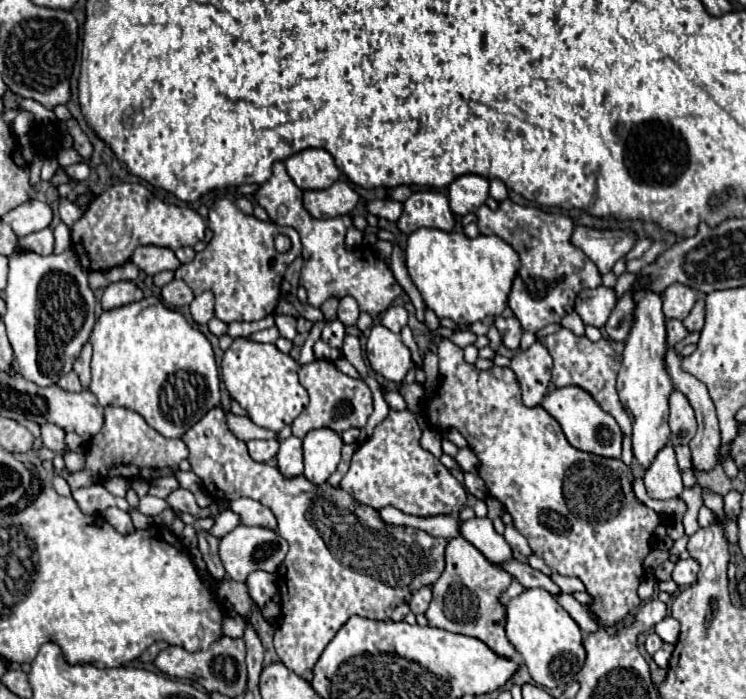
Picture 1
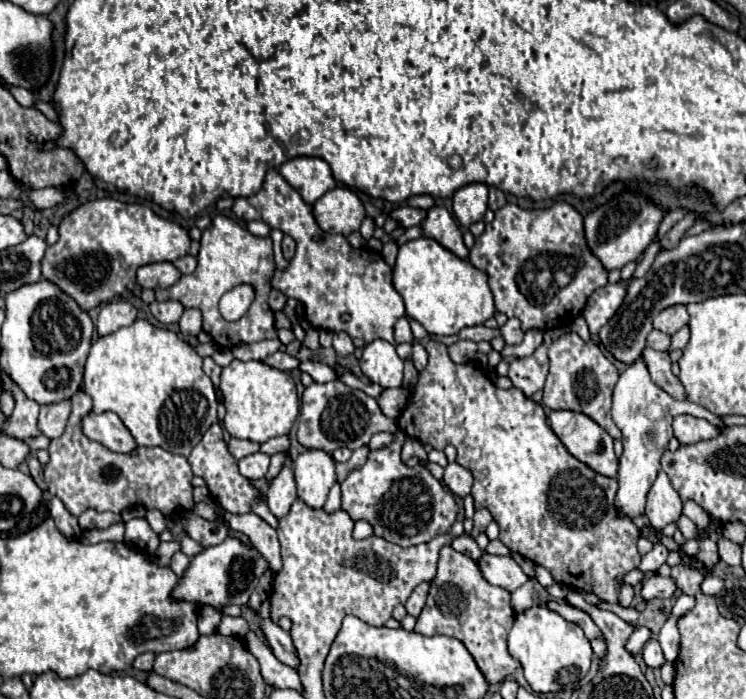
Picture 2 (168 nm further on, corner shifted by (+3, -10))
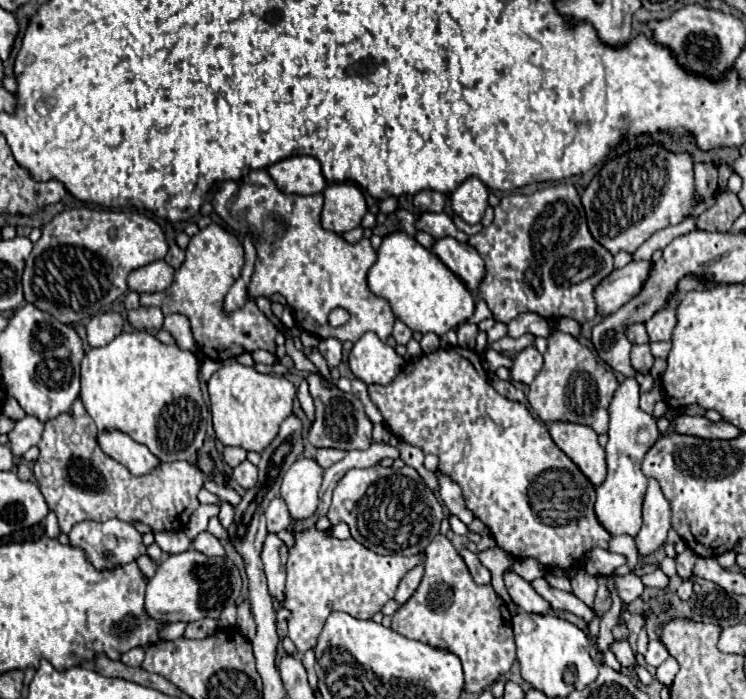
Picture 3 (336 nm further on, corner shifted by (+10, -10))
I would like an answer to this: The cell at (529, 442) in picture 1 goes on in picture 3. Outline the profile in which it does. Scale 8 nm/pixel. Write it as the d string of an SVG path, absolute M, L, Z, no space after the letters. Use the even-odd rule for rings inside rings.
M455 346L455 348L439 348L431 354L423 354L419 356L417 362L407 362L403 366L403 370L393 378L391 384L387 386L379 386L379 384L369 384L367 386L367 392L369 392L369 398L373 400L373 404L379 408L385 424L389 426L389 430L401 438L403 442L407 444L413 444L417 448L421 448L425 454L435 454L439 458L439 472L445 474L449 480L453 480L455 484L461 486L463 490L463 498L465 498L465 504L467 508L489 528L489 532L493 534L495 542L499 548L507 550L509 554L513 554L515 558L535 558L537 562L541 562L545 568L563 568L563 570L569 570L573 568L587 550L591 550L593 546L601 546L601 548L607 548L607 542L611 538L611 534L597 522L595 518L595 512L593 512L593 506L595 506L595 486L585 478L585 474L555 446L555 442L551 440L549 436L549 430L545 424L541 424L539 420L535 420L531 416L531 412L527 410L527 406L519 404L519 402L511 402L507 398L503 398L501 394L495 392L495 388L485 380L485 370L481 366L481 358L475 350L469 350L469 348L461 348L461 346Z

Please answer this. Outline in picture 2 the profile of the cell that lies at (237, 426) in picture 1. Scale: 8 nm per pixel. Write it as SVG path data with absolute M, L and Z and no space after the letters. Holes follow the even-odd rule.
M230 438L228 450L230 450L230 454L232 454L236 460L240 460L240 458L244 458L244 456L248 456L248 454L258 452L258 450L260 450L260 444L258 444L258 442L240 440L240 438Z

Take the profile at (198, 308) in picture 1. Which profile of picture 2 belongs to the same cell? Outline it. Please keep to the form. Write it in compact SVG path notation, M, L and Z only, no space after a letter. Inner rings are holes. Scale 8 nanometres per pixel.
M196 308L186 310L180 318L180 330L184 336L198 336L198 332L202 330L202 312Z

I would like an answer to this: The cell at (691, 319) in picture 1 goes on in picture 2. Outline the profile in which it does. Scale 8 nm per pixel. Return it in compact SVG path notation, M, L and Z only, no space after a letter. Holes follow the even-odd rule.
M684 326L684 328L680 328L674 336L672 336L672 350L676 350L676 348L686 348L686 344L688 344L688 336L690 336L690 328L688 326Z

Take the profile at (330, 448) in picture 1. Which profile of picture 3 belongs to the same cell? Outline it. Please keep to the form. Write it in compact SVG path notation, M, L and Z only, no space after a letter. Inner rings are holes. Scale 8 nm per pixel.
M299 458L283 476L279 498L285 500L291 518L311 518L319 504L323 468L309 458Z

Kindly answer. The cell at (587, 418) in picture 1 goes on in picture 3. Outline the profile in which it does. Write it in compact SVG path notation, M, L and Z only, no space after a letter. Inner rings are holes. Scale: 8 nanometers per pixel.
M553 422L549 426L553 442L577 464L577 468L591 480L593 486L599 486L605 480L605 450L597 442L597 434L589 426L571 424L571 422Z

